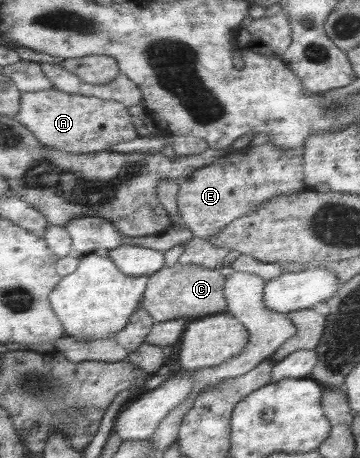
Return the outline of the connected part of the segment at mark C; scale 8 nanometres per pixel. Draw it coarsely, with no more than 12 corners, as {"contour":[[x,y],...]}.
{"contour":[[178,262],[149,276],[155,323],[226,309],[219,269]]}

